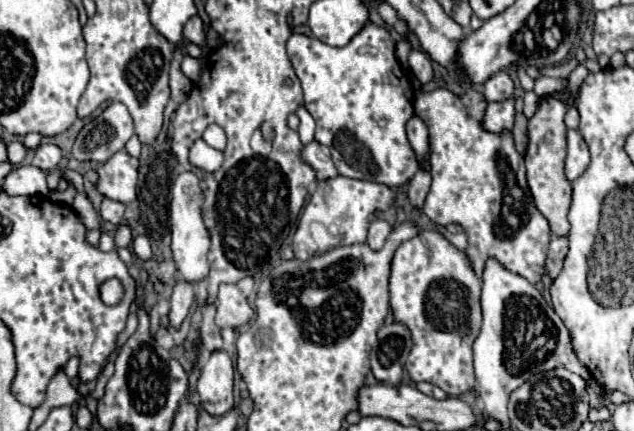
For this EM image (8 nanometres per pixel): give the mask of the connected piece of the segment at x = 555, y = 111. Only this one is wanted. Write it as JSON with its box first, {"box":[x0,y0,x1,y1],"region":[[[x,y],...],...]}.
{"box":[526,97,572,237],"region":[[[556,97],[540,99],[538,111],[528,121],[528,151],[526,151],[526,177],[528,187],[534,197],[538,211],[548,219],[550,231],[554,237],[568,235],[568,209],[572,201],[572,185],[564,175],[564,159],[566,159],[566,125],[564,125],[566,105]]]}

